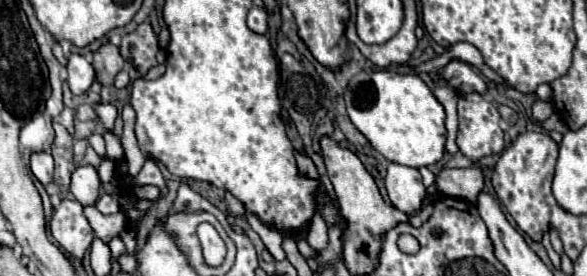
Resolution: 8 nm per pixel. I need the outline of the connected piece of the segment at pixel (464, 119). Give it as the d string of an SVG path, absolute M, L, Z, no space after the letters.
M479 93L459 97L459 131L457 147L469 159L481 159L503 151L503 131L499 127L501 117L493 103L485 101Z

